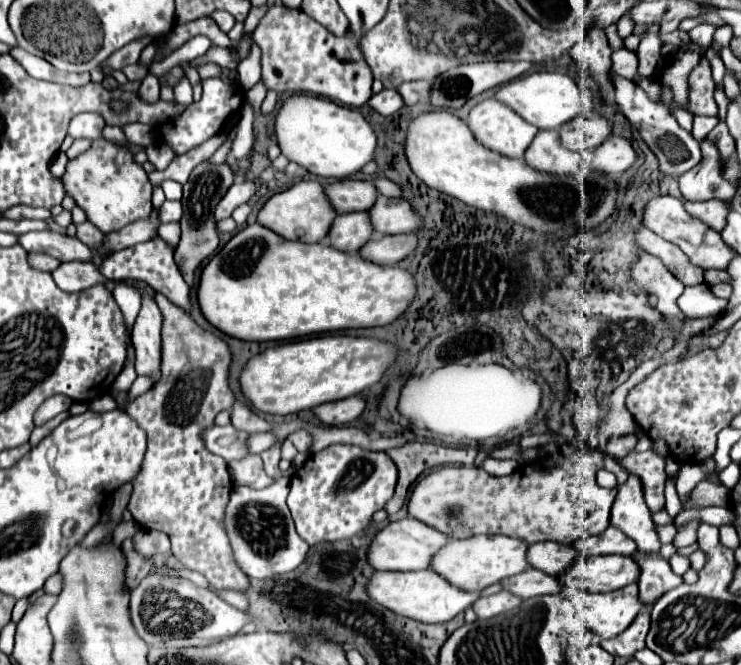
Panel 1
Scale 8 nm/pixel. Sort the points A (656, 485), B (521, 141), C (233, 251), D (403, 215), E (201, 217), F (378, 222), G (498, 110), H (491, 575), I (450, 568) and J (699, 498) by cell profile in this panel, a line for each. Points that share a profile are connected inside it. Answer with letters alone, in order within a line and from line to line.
A
B G
C
D F
E
H I
J

